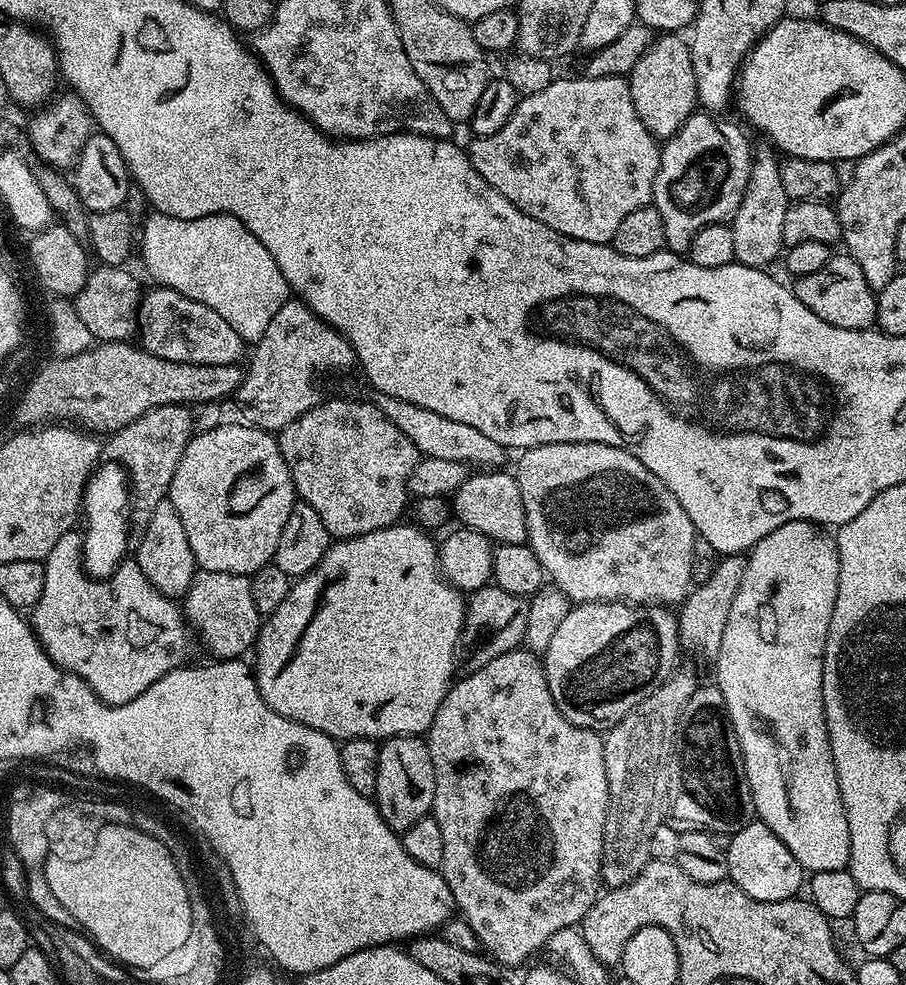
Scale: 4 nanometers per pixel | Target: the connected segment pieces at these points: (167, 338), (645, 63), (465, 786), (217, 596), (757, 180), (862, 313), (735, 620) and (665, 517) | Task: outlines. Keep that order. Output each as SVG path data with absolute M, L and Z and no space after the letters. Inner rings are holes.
M152 286L140 298L138 313L138 344L150 354L164 358L170 362L186 362L187 364L219 364L237 363L246 352L246 341L218 314L218 310L210 310L202 302L194 302L194 298L186 298L186 294L178 294L173 288Z
M664 34L653 39L642 58L638 58L627 82L630 98L634 98L634 110L638 110L638 118L642 118L646 130L654 137L667 138L675 134L697 107L692 50L683 35Z
M517 650L498 654L498 658L486 662L486 666L473 668L467 674L469 676L464 676L461 680L459 677L444 695L442 706L438 706L438 714L434 714L434 722L426 733L430 762L434 762L434 802L431 815L435 816L438 827L442 829L442 862L439 871L446 886L450 886L450 894L454 898L459 915L474 930L474 934L478 934L481 949L497 965L527 965L527 960L539 948L541 951L550 937L558 934L558 930L577 927L602 891L600 863L608 813L604 742L599 731L574 726L574 722L570 722L560 713L558 706L554 706L544 666L537 653Z
M197 571L182 598L182 611L198 640L200 635L201 642L213 652L211 655L221 660L243 657L244 651L255 645L262 623L258 606L254 606L252 581L238 574Z
M763 147L755 149L750 178L746 182L746 194L730 221L734 234L735 263L751 268L764 268L776 255L776 259L781 255L785 247L782 222L786 222L786 210L790 203L782 186L781 161L771 147Z
M834 254L814 274L806 274L795 281L794 291L798 302L806 306L822 322L846 330L868 330L876 323L876 292L866 282L864 268L847 254Z
M795 520L778 526L778 530L766 534L766 538L762 538L751 548L746 556L746 574L742 574L742 586L738 586L738 594L734 594L734 602L730 606L730 618L726 618L726 630L722 630L722 646L714 661L714 667L716 667L714 683L722 690L722 698L726 698L726 710L742 750L744 769L746 778L750 782L756 816L763 824L770 826L770 830L774 830L778 838L782 838L786 850L790 850L790 854L794 854L794 858L798 858L798 862L809 873L842 870L847 868L850 858L850 826L846 826L846 810L842 806L842 794L838 786L838 774L834 770L832 761L830 738L826 730L822 702L824 647L830 630L830 618L834 614L834 602L838 598L838 570L840 569L836 541L824 532L827 531L810 520Z
M558 442L557 444L543 444L533 448L525 448L519 453L520 461L514 467L514 475L518 482L518 491L522 494L522 506L526 510L526 528L529 548L534 550L538 562L544 567L547 579L562 590L569 600L576 604L589 604L590 602L623 602L626 604L642 604L645 606L676 606L683 601L693 587L692 561L695 554L698 533L696 527L690 522L690 514L682 510L682 502L670 494L668 487L634 454L625 448L610 446L602 442Z

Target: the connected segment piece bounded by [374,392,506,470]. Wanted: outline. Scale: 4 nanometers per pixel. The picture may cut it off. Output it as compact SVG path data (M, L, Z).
M376 392L374 403L410 442L420 451L421 457L447 458L462 462L469 466L479 466L484 470L500 470L505 467L506 449L491 438L486 438L482 430L474 430L474 426L466 426L466 422L454 422L454 418L445 418L442 414L434 414L434 410L426 410L422 406L414 406L414 402L402 402L402 398L394 398L390 394Z

